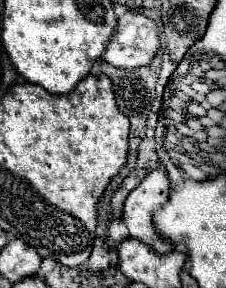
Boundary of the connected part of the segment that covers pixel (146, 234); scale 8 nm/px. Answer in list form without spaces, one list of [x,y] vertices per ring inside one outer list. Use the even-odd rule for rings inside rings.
[[[154,168],[126,198],[122,210],[122,222],[132,238],[144,242],[154,252],[164,254],[174,250],[170,242],[162,240],[152,226],[152,214],[166,202],[168,176],[164,168]]]

